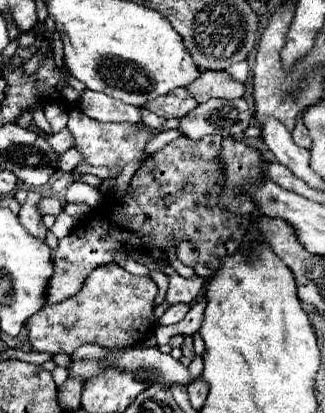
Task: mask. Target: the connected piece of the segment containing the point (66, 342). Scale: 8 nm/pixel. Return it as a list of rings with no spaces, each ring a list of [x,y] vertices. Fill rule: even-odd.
[[[116,263],[96,267],[82,289],[56,307],[44,307],[34,313],[28,323],[28,339],[36,351],[70,353],[82,343],[102,343],[106,347],[130,347],[144,343],[156,325],[154,281],[128,273]]]

